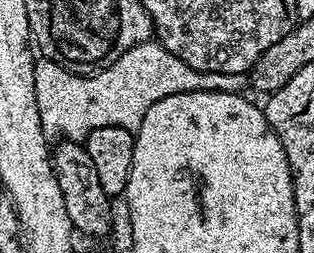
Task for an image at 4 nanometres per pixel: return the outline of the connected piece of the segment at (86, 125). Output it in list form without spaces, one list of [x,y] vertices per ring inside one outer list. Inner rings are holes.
[[[156,41],[136,43],[119,61],[92,75],[77,75],[44,57],[34,62],[33,72],[41,128],[46,136],[61,135],[57,137],[65,141],[84,140],[95,129],[104,127],[122,127],[135,133],[155,101],[175,93],[209,91],[209,71],[191,69]]]

